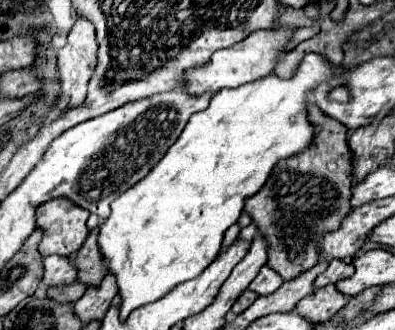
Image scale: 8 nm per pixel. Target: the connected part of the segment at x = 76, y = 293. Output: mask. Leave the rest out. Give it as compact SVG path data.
M69 284L69 286L63 286L63 288L51 288L51 292L59 292L59 302L75 302L83 296L85 292L85 284Z

